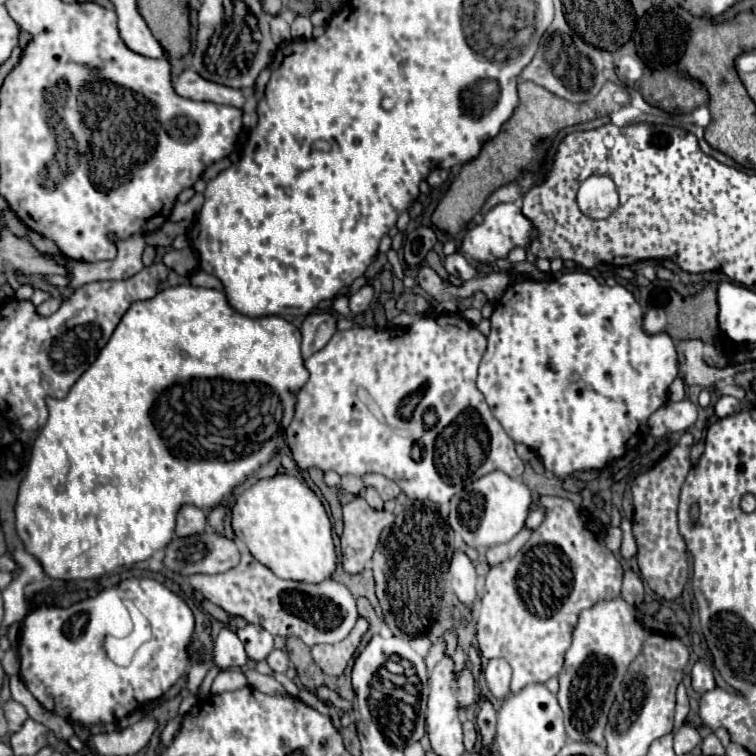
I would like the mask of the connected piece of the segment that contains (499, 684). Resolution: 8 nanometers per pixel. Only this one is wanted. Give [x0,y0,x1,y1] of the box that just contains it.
[483,659,511,699]

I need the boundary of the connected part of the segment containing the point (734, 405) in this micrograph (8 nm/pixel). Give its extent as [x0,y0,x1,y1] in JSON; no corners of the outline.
[714,396,741,418]

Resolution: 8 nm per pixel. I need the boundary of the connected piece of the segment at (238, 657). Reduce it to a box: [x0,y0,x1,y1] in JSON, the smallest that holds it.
[213,627,249,669]

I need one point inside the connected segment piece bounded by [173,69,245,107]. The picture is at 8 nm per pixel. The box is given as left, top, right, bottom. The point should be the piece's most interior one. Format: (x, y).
(189, 84)

